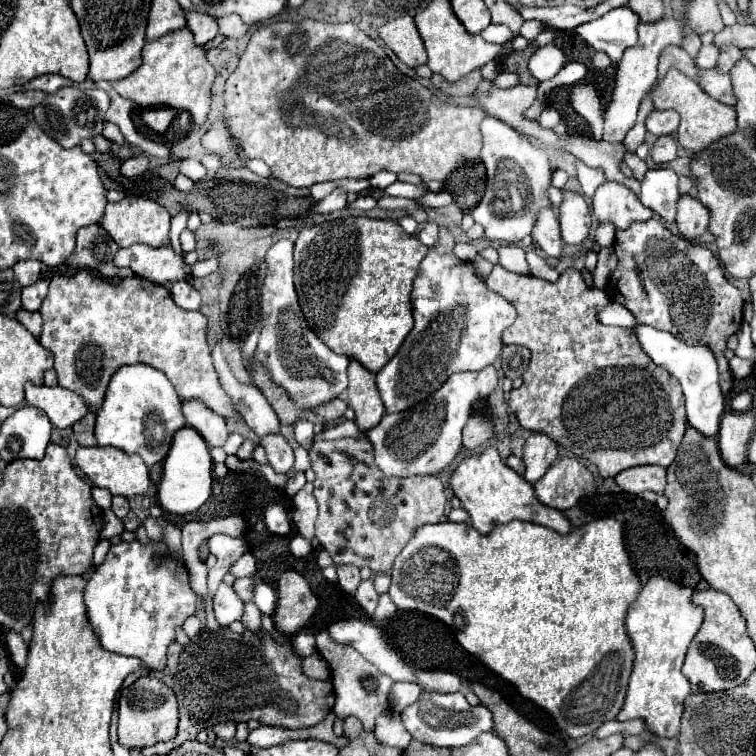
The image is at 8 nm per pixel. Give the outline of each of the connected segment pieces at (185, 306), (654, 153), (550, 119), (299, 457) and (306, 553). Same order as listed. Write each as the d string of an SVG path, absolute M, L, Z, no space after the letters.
M172 280L170 282L170 296L182 310L198 310L200 306L200 294L196 288L192 288L184 280Z
M660 136L660 138L654 142L654 146L652 146L652 150L650 150L650 156L652 156L654 162L666 164L666 162L670 162L670 160L676 158L676 148L678 148L678 146L676 146L676 142L674 142L672 136Z
M544 108L542 114L538 116L538 122L544 126L544 128L556 128L558 122L560 122L560 114L554 110L554 108Z
M298 446L298 448L294 450L294 454L296 454L296 462L294 462L292 470L295 473L299 471L306 472L306 470L310 468L310 458L308 458L308 452L306 452L302 446Z
M299 534L290 539L289 548L291 553L297 558L310 558L310 554L312 554L310 540L306 540L304 536Z

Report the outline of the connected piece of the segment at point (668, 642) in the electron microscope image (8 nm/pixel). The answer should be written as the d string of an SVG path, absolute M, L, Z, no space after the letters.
M652 576L642 586L638 598L630 604L626 614L626 630L632 640L636 658L628 682L626 702L616 716L618 720L642 718L658 736L674 738L680 734L680 718L684 700L690 694L688 678L682 674L686 650L702 626L704 610L692 602L694 588L682 586L670 578Z

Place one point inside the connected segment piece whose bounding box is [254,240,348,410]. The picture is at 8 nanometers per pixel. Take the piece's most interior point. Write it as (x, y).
(296, 359)

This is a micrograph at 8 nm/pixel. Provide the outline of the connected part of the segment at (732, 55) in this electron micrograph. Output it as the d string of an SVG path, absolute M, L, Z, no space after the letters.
M734 46L722 48L720 50L720 60L718 60L718 66L716 68L720 68L720 72L730 72L732 64L736 64L738 58L742 58L742 54L740 54L738 48L734 48Z

